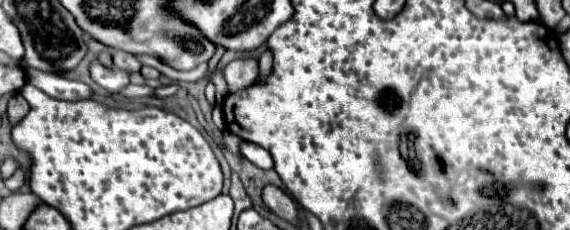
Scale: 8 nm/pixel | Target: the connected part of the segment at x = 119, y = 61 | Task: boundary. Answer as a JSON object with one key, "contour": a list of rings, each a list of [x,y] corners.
{"contour":[[[115,51],[113,53],[113,65],[117,69],[123,69],[123,71],[139,71],[141,69],[139,59],[131,53],[125,53],[125,51]]]}

